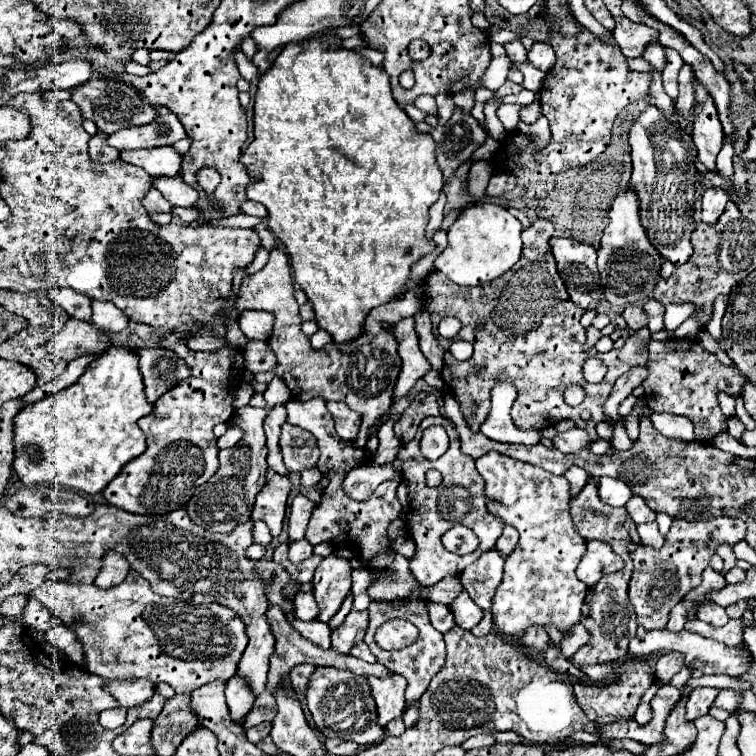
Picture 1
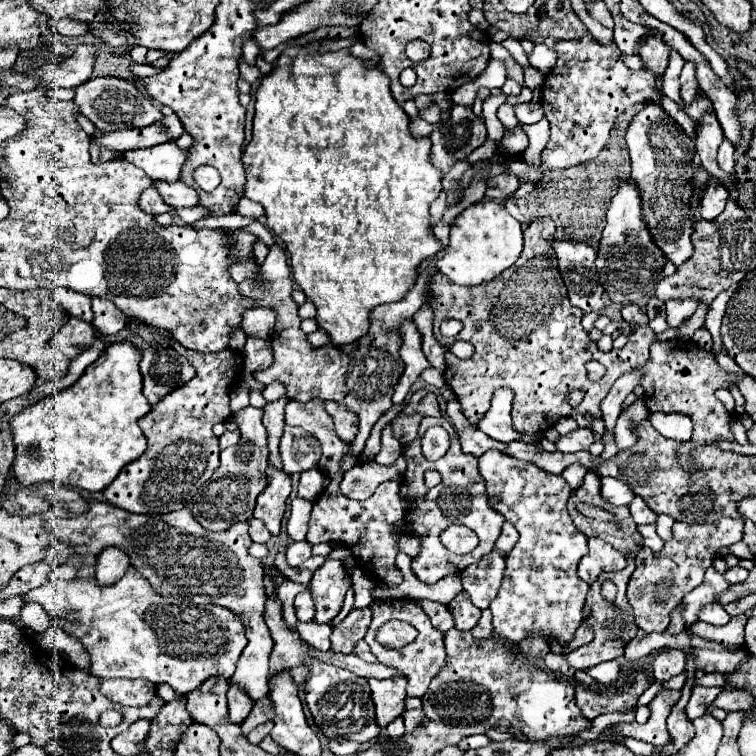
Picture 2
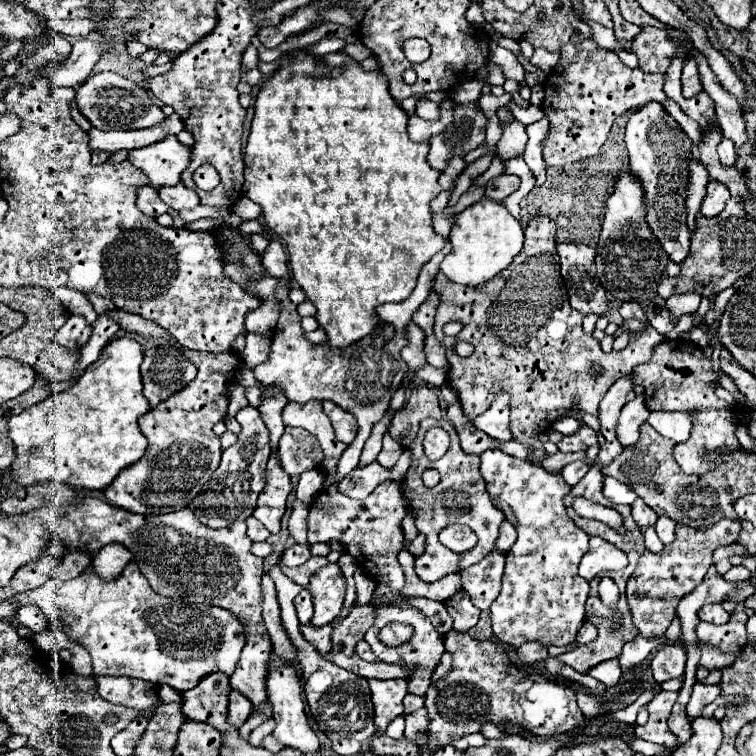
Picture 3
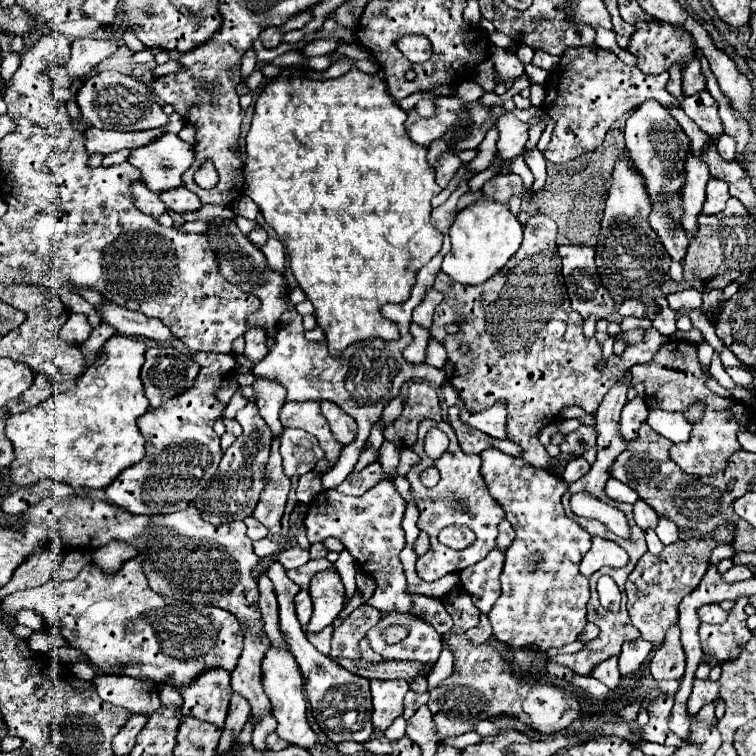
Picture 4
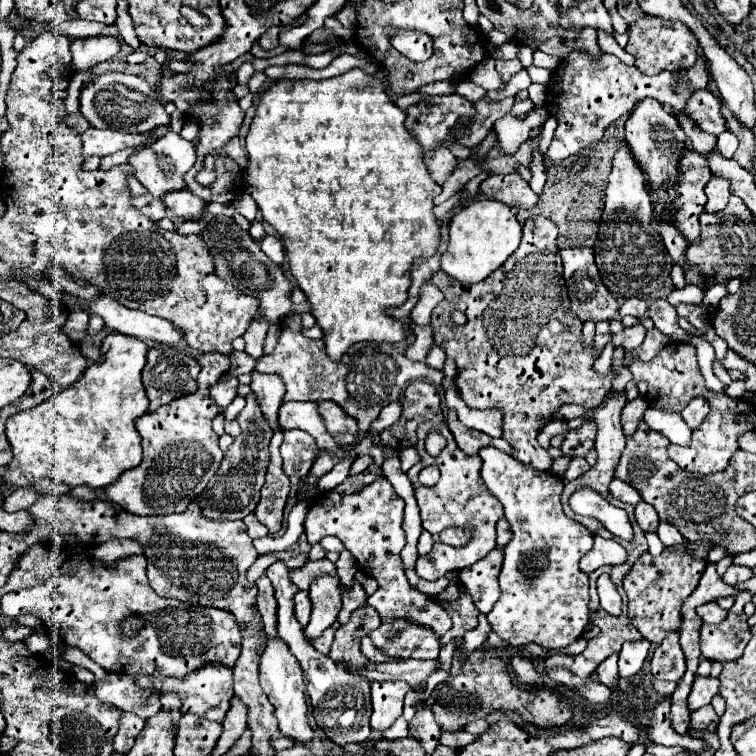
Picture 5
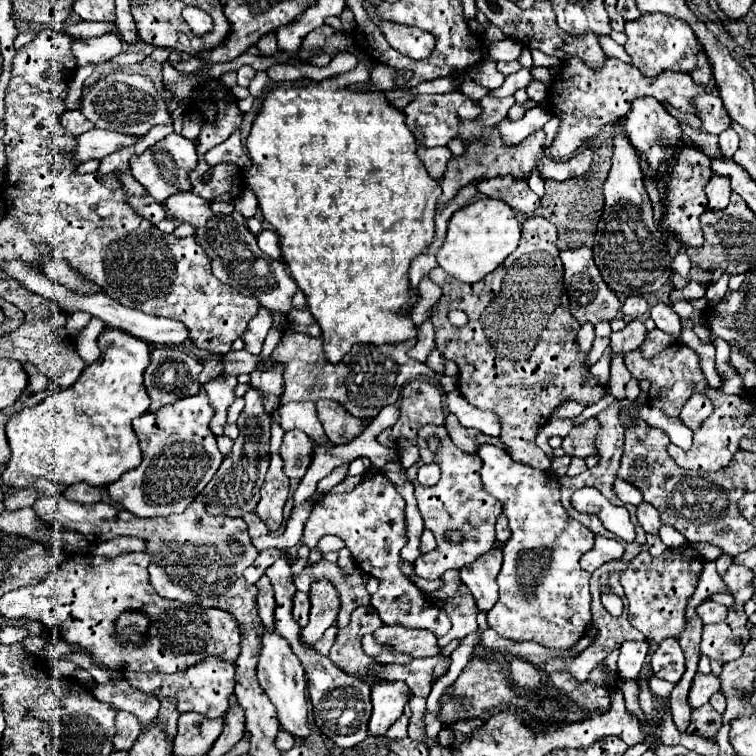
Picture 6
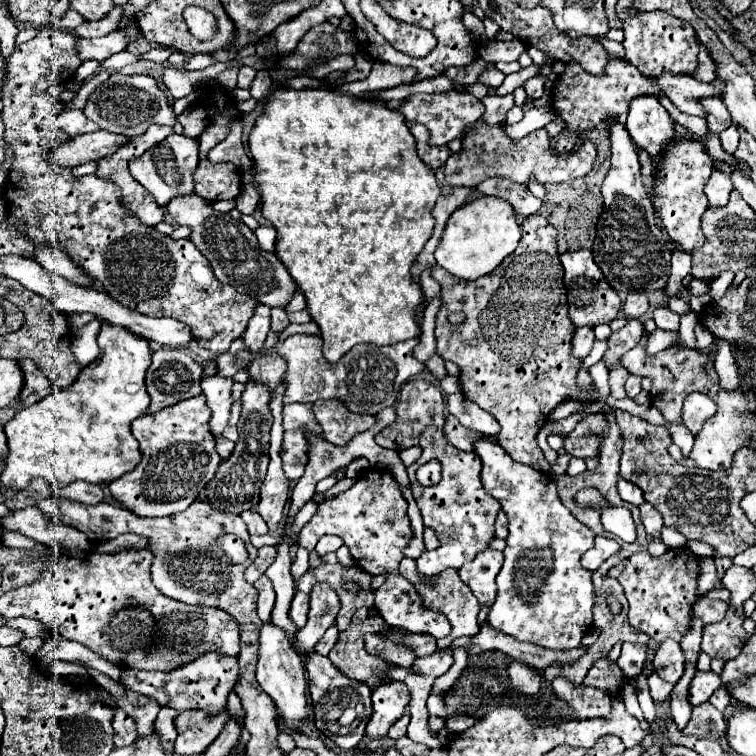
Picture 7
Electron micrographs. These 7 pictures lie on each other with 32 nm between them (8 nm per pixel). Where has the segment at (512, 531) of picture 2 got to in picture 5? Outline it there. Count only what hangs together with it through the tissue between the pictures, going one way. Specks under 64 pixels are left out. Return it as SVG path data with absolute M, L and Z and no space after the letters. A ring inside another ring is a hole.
M502 518L502 520L498 522L498 538L496 538L496 544L504 550L510 540L512 540L512 530L508 528L508 520Z

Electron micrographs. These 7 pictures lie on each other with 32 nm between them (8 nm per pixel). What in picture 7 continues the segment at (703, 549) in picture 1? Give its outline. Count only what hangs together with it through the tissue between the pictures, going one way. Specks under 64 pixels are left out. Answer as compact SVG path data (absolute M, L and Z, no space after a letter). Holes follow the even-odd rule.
M688 548L666 550L660 558L652 558L648 552L638 552L608 572L618 578L630 604L630 624L640 632L648 634L656 644L666 638L680 640L690 628L690 606L696 598L696 582L700 574L698 556Z

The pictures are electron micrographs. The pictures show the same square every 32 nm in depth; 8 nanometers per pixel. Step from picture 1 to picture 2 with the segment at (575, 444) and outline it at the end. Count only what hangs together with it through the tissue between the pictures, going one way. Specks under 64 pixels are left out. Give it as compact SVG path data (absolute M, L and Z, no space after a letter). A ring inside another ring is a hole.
M576 428L556 440L556 448L560 452L578 452L578 450L588 450L590 444L594 442L594 434L588 428Z

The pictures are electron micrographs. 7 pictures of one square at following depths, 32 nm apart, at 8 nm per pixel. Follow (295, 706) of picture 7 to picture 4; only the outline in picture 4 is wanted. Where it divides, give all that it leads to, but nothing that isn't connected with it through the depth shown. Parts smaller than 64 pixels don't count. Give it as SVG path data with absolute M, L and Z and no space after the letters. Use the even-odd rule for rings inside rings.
M270 648L264 662L262 662L262 670L264 670L264 692L272 704L272 714L278 720L278 728L276 734L280 740L292 744L292 746L300 746L304 750L312 750L318 742L316 734L312 732L308 718L306 718L306 700L304 700L304 678L300 674L300 668L294 660L294 656L288 650L282 648Z

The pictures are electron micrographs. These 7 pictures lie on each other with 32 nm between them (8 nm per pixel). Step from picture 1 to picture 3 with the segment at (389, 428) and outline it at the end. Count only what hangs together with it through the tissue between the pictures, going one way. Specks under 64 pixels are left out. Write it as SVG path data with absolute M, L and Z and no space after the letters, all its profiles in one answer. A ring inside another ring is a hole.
M386 430L386 432L384 432L384 440L382 440L382 450L380 450L380 454L378 454L376 460L378 460L384 468L392 468L402 452L404 452L404 448L400 448L400 444L398 444L394 438L390 438L390 434L388 434L388 430Z

